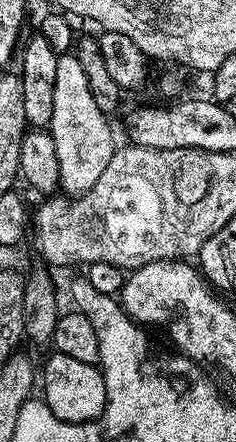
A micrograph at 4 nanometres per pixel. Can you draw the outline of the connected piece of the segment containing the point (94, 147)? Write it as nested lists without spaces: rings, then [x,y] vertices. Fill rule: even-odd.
[[[72,53],[60,55],[55,68],[55,112],[51,112],[49,126],[55,140],[55,156],[59,156],[60,189],[66,195],[77,196],[90,190],[103,176],[103,168],[111,160],[115,149],[110,119],[95,104],[91,96],[91,84],[87,84],[87,72]]]

